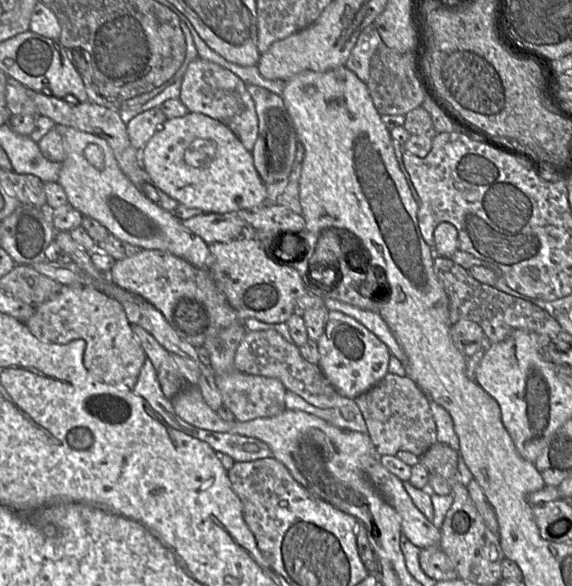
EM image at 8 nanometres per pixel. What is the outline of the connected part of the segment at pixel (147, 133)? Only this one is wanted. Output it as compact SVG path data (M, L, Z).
M160 107L148 109L126 125L132 146L141 151L157 130L167 121Z

